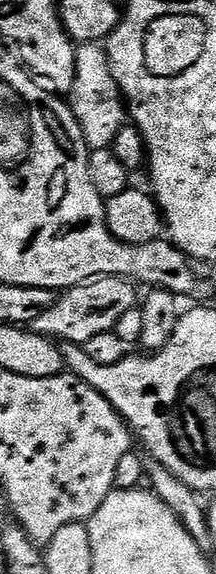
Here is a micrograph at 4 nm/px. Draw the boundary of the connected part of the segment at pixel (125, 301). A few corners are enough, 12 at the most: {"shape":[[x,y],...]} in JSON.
{"shape":[[127,278],[71,286],[31,322],[82,344],[137,309]]}

